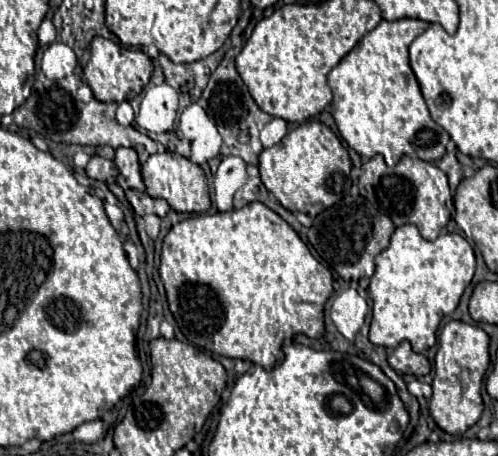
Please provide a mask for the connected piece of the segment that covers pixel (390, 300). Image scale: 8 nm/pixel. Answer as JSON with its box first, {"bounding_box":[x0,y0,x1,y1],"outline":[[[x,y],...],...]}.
{"bounding_box":[369,224,475,352],"outline":[[[413,224],[395,228],[391,244],[375,258],[375,274],[369,284],[369,298],[373,300],[369,340],[385,348],[395,348],[401,340],[409,340],[415,352],[435,346],[441,318],[457,308],[475,268],[475,252],[463,236],[443,234],[427,242]]]}

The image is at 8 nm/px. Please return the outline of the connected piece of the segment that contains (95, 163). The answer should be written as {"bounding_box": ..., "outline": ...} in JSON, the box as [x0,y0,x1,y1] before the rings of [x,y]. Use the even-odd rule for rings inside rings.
{"bounding_box":[85,156,117,180],"outline":[[[91,156],[89,164],[85,166],[85,172],[89,178],[93,180],[109,180],[113,176],[117,176],[117,168],[115,168],[115,162],[113,160],[107,160],[103,156]]]}

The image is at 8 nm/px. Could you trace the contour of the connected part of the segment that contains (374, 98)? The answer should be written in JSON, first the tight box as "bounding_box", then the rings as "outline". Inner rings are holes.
{"bounding_box":[327,18,449,166],"outline":[[[401,18],[395,22],[381,20],[377,28],[367,32],[357,42],[357,46],[327,76],[329,86],[333,90],[333,118],[335,118],[337,130],[343,136],[343,140],[363,158],[381,154],[389,166],[395,166],[405,154],[415,156],[419,160],[427,160],[427,162],[435,162],[445,154],[449,134],[429,116],[419,82],[409,66],[409,52],[407,52],[411,42],[419,34],[423,34],[427,26],[429,24],[425,20],[417,20],[417,18]]]}

